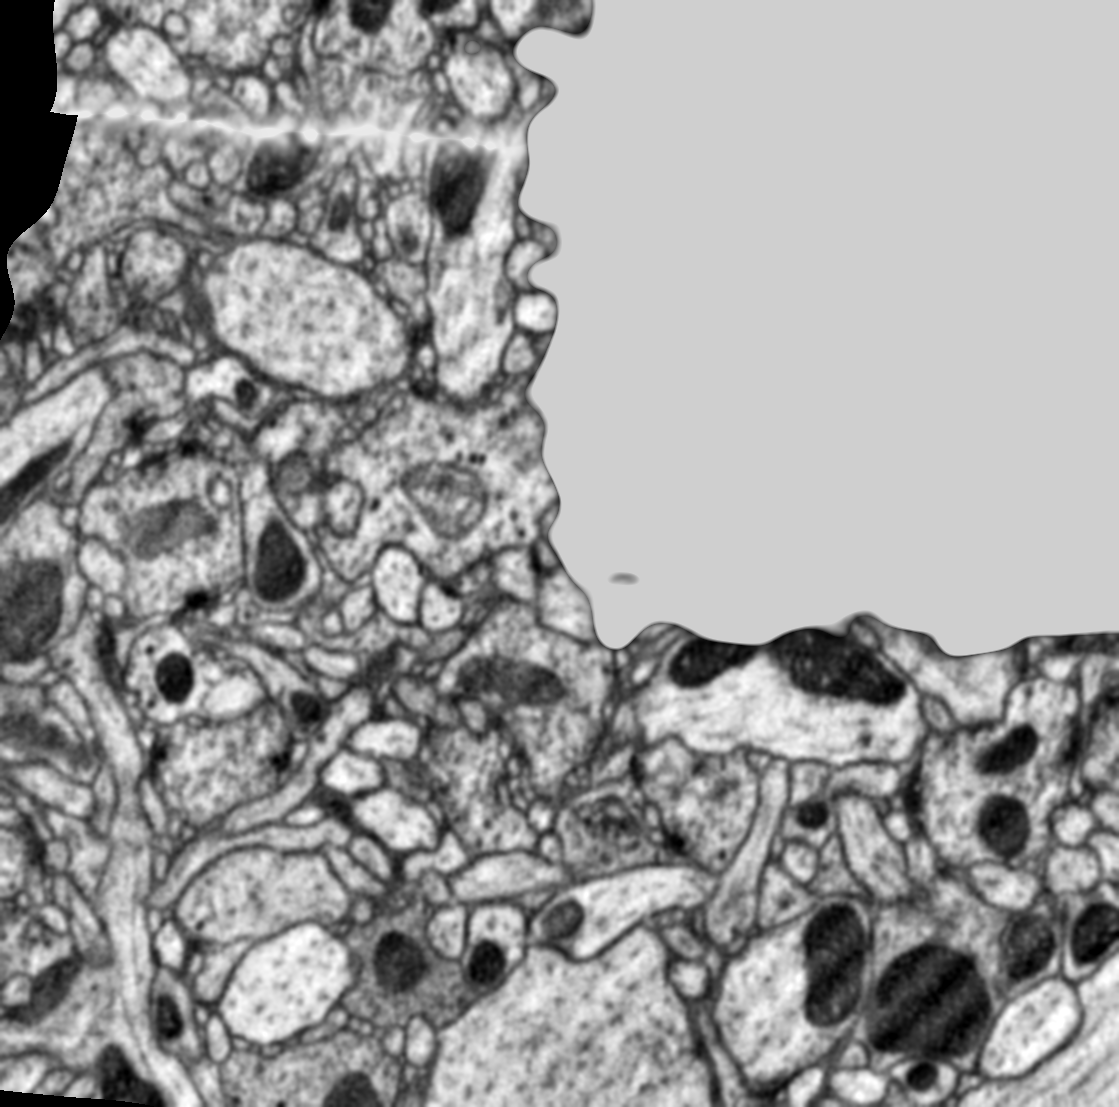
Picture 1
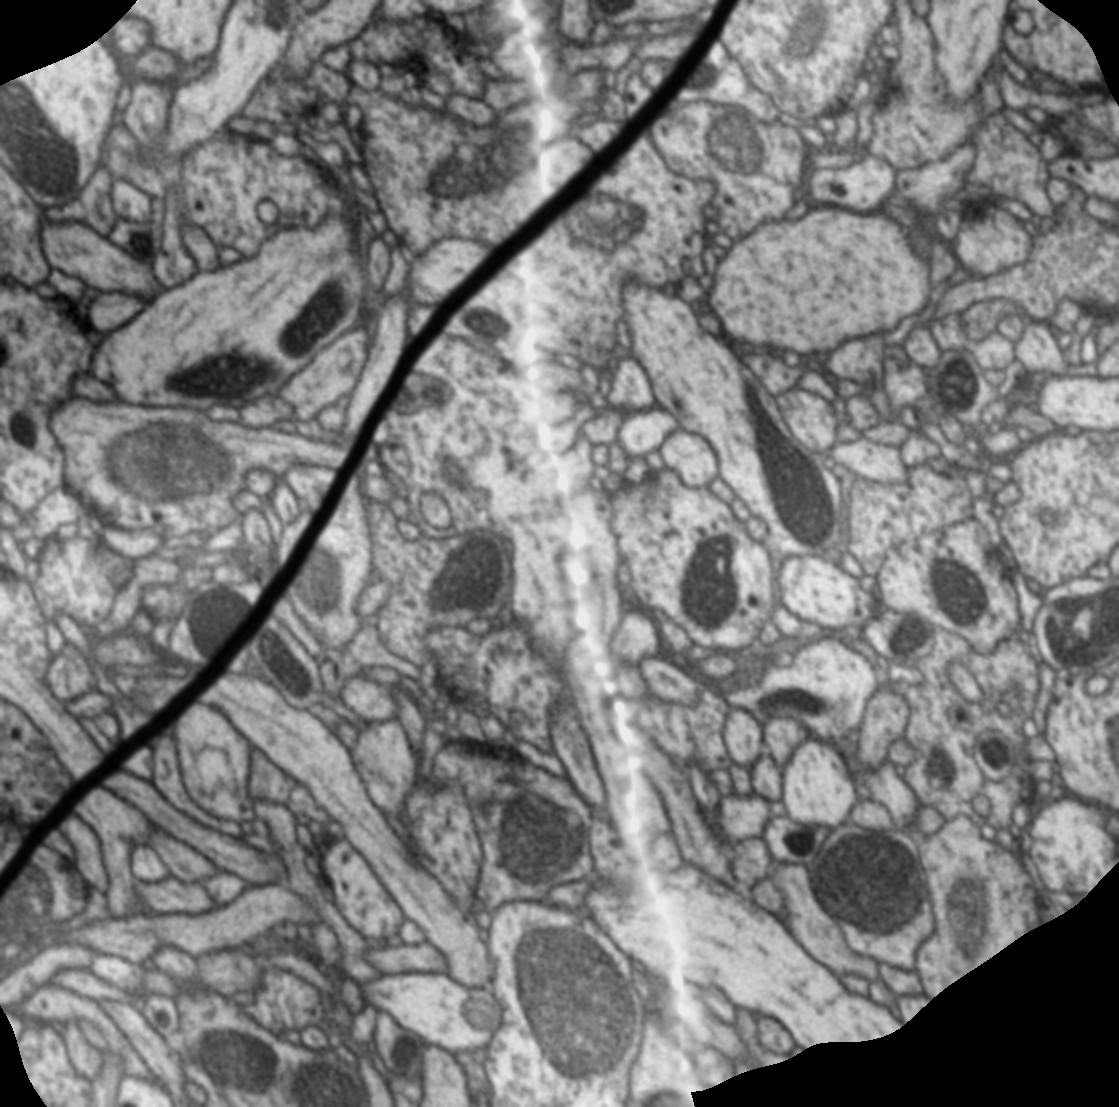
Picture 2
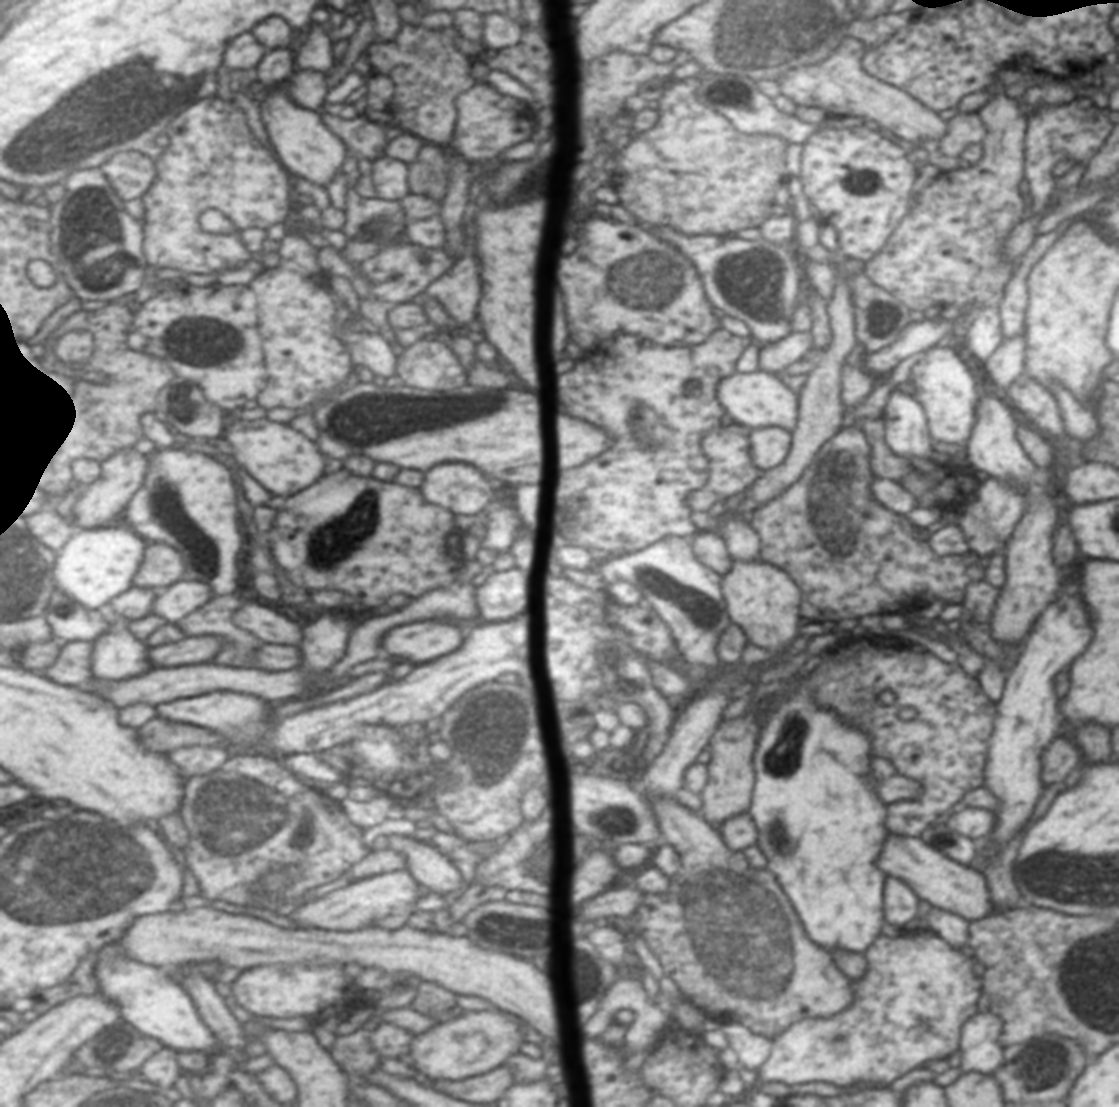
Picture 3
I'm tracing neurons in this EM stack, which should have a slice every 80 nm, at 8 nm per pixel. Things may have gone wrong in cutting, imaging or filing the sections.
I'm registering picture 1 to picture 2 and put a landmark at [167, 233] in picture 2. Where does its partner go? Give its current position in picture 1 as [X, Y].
[791, 810]

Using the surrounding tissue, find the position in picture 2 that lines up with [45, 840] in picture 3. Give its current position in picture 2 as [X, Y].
[617, 1006]

